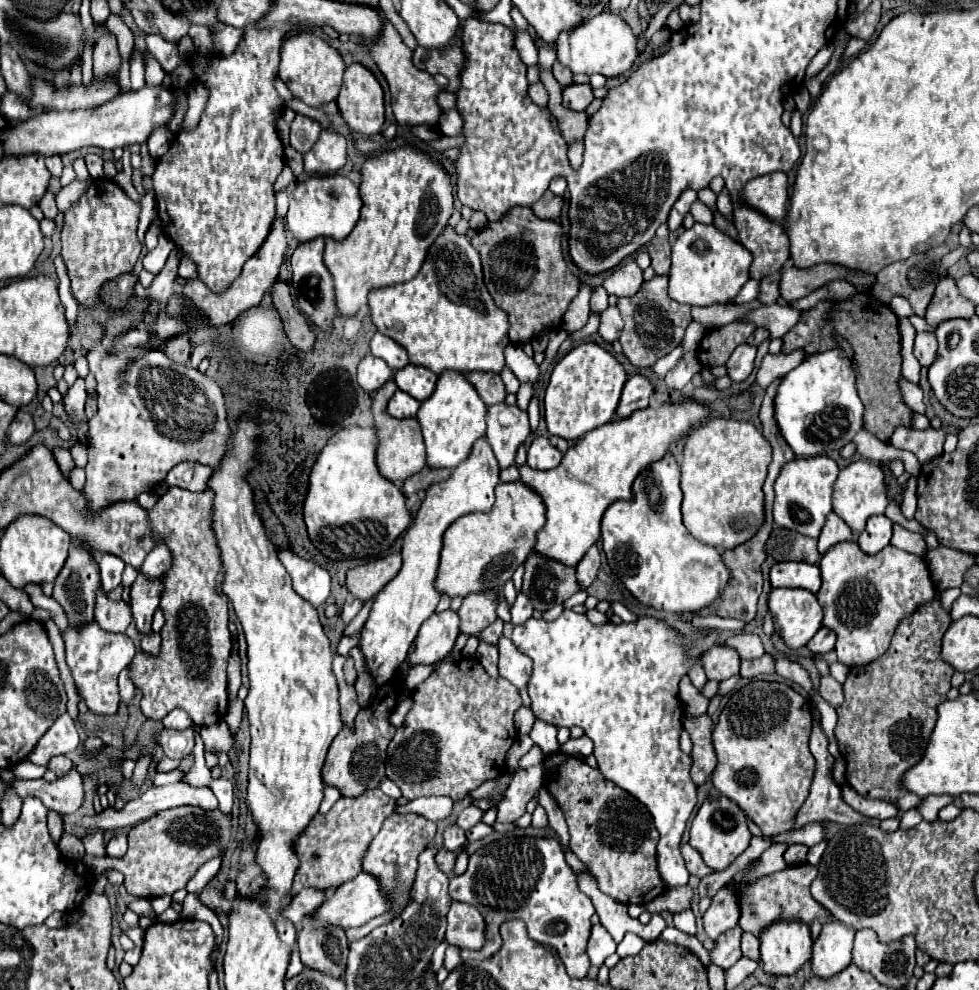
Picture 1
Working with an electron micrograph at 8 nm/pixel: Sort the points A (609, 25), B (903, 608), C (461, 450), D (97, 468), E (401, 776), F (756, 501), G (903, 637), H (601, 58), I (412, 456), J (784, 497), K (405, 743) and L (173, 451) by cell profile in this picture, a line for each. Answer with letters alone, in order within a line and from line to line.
A H
B
C
D L
E K
F
G
I
J

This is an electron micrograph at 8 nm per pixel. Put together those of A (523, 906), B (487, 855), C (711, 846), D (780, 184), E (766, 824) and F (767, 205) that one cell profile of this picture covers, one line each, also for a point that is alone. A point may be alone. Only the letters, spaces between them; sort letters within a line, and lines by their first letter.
A B
C
D F
E

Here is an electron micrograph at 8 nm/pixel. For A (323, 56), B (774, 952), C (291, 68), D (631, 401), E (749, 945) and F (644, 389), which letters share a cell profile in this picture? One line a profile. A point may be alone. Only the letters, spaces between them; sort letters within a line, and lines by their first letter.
A C
B
D F
E

